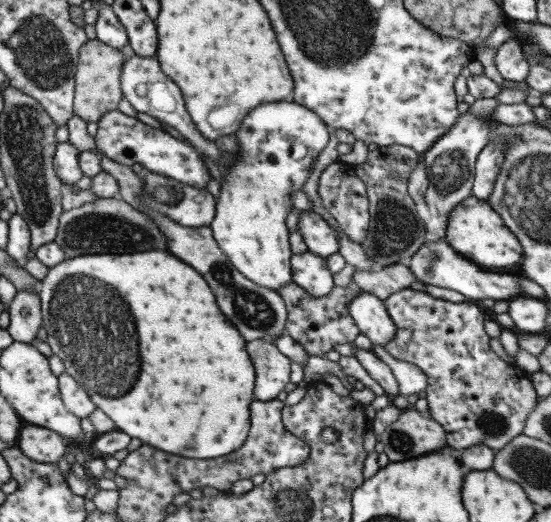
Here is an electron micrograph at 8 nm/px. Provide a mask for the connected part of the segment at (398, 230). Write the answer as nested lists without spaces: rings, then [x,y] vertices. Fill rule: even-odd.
[[[393,144],[369,151],[363,164],[353,166],[366,185],[371,220],[367,237],[360,246],[377,268],[397,264],[405,257],[412,257],[426,241],[426,227],[417,215],[415,203],[408,192],[411,172],[420,160],[421,155],[413,148]]]

